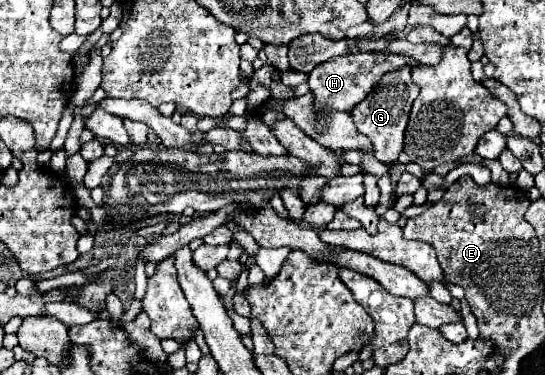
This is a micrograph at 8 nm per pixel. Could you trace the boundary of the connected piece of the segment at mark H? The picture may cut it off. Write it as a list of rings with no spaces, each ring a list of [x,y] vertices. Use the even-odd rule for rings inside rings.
[[[355,52],[331,58],[329,62],[321,62],[321,66],[315,66],[307,76],[307,84],[311,88],[311,94],[315,98],[313,108],[315,110],[337,110],[337,112],[351,112],[353,106],[363,102],[373,86],[381,80],[383,74],[399,70],[403,66],[419,66],[411,58],[405,58],[403,54],[383,54],[383,52]]]

